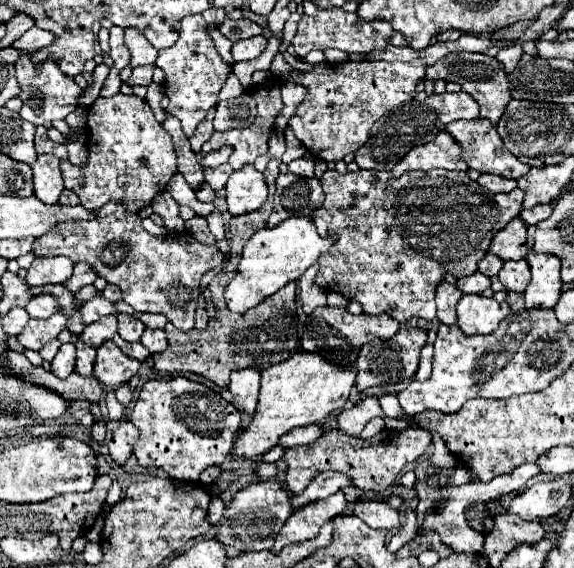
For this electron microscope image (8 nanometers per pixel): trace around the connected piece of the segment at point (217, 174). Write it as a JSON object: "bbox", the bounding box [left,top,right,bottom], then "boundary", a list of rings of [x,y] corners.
{"bbox":[204,163,234,191],"boundary":[[[226,163],[226,165],[220,165],[220,167],[204,167],[204,177],[206,177],[206,183],[214,189],[214,191],[220,191],[226,187],[226,181],[228,177],[234,173],[234,169]]]}

